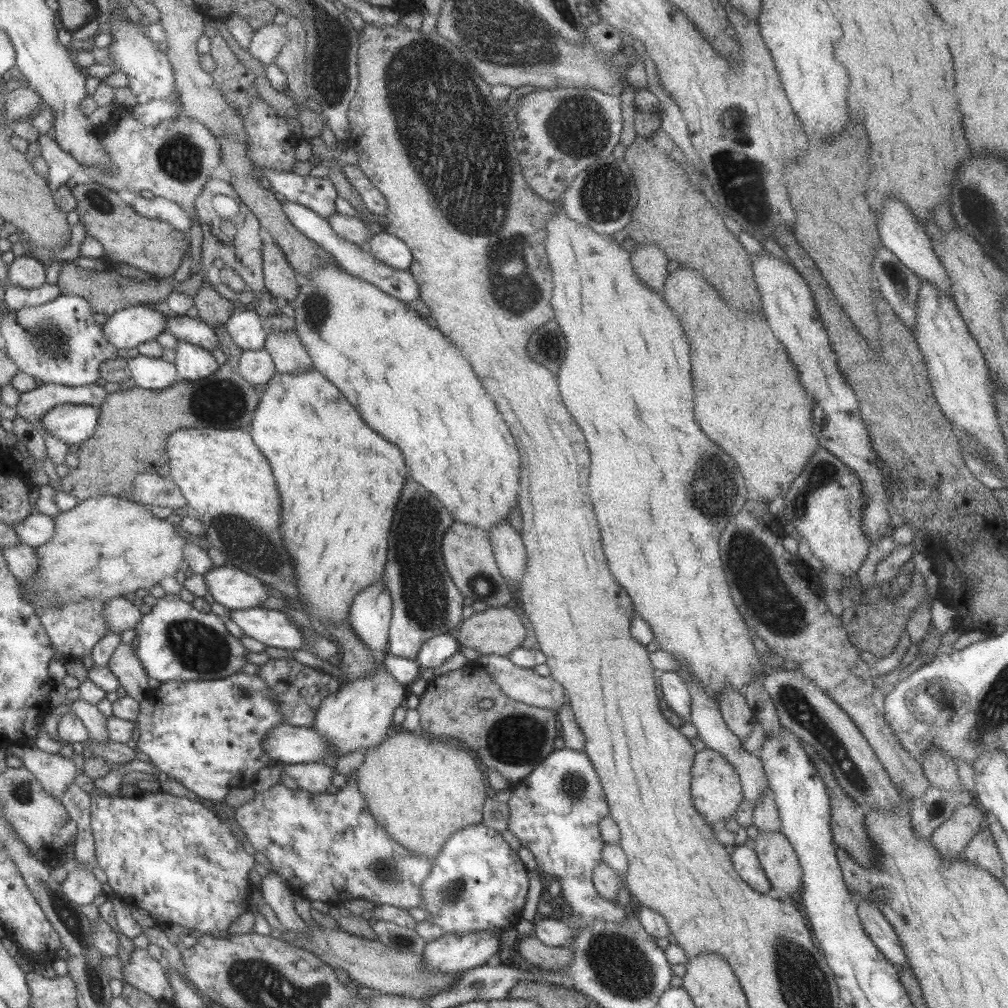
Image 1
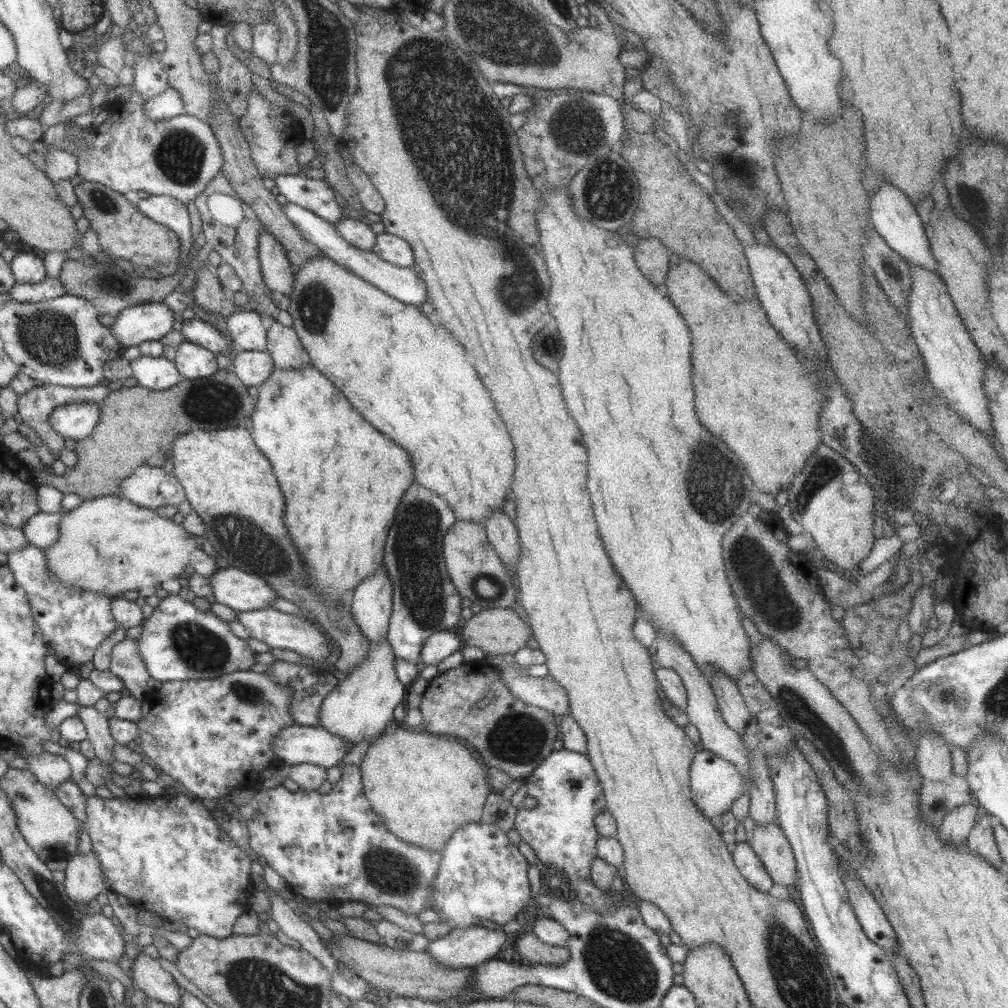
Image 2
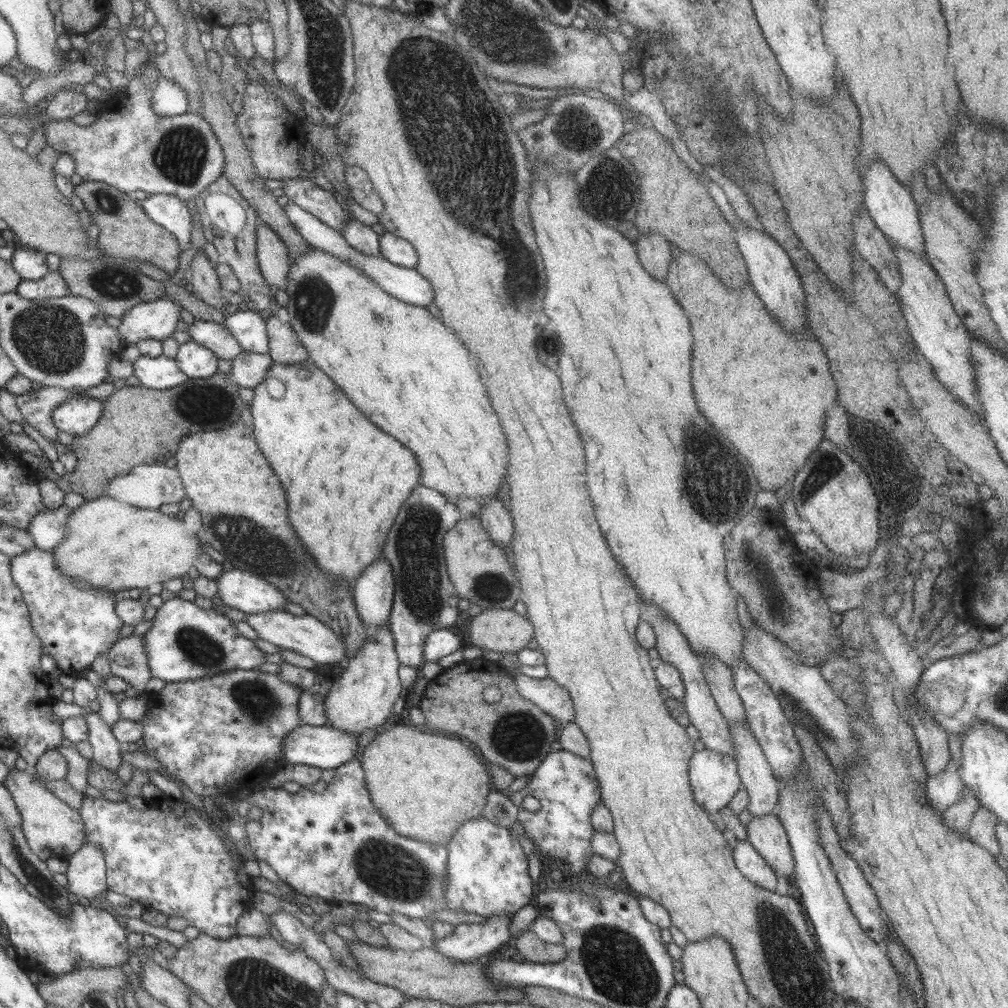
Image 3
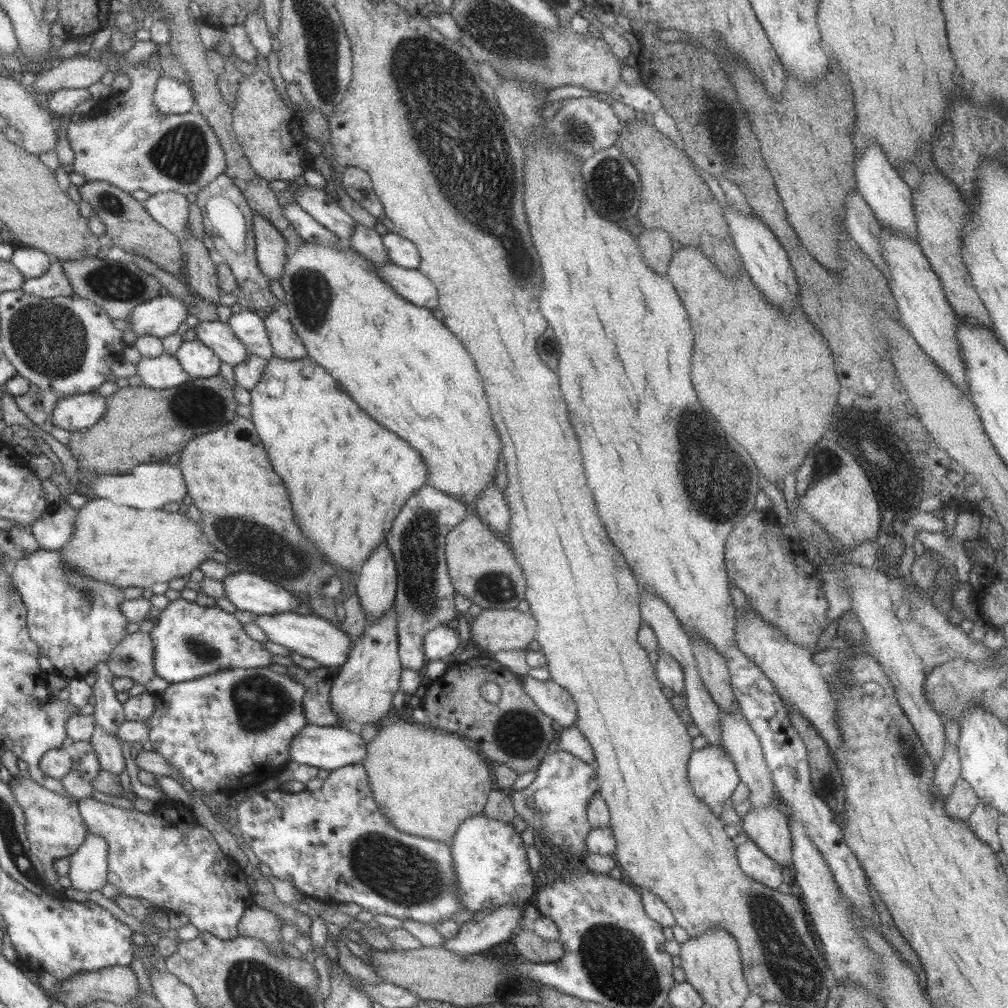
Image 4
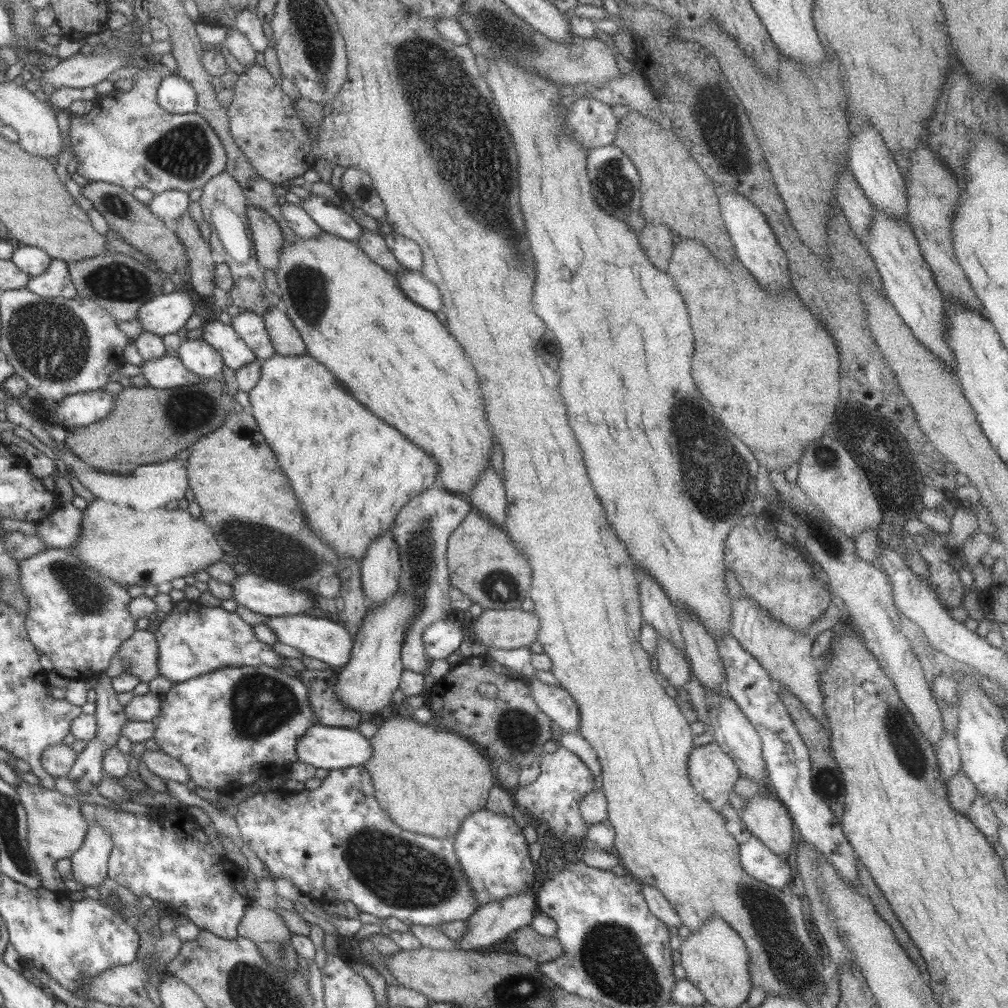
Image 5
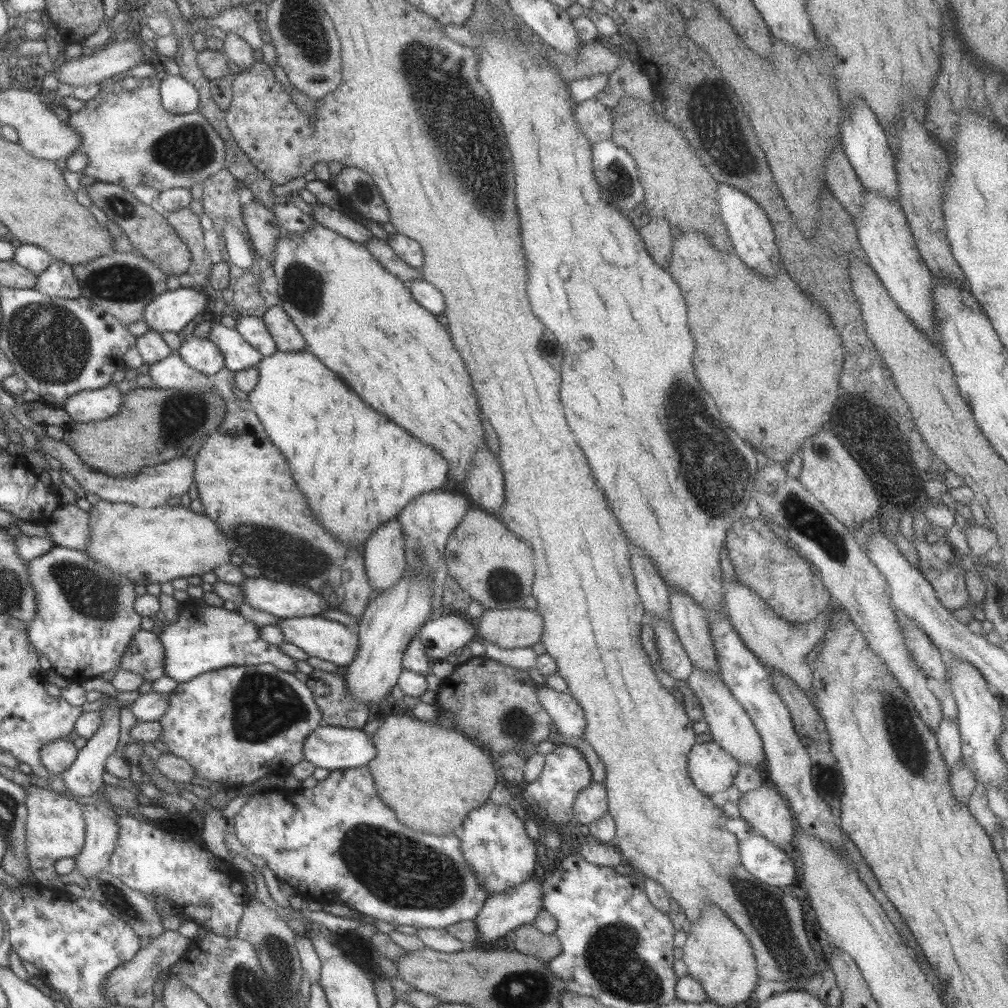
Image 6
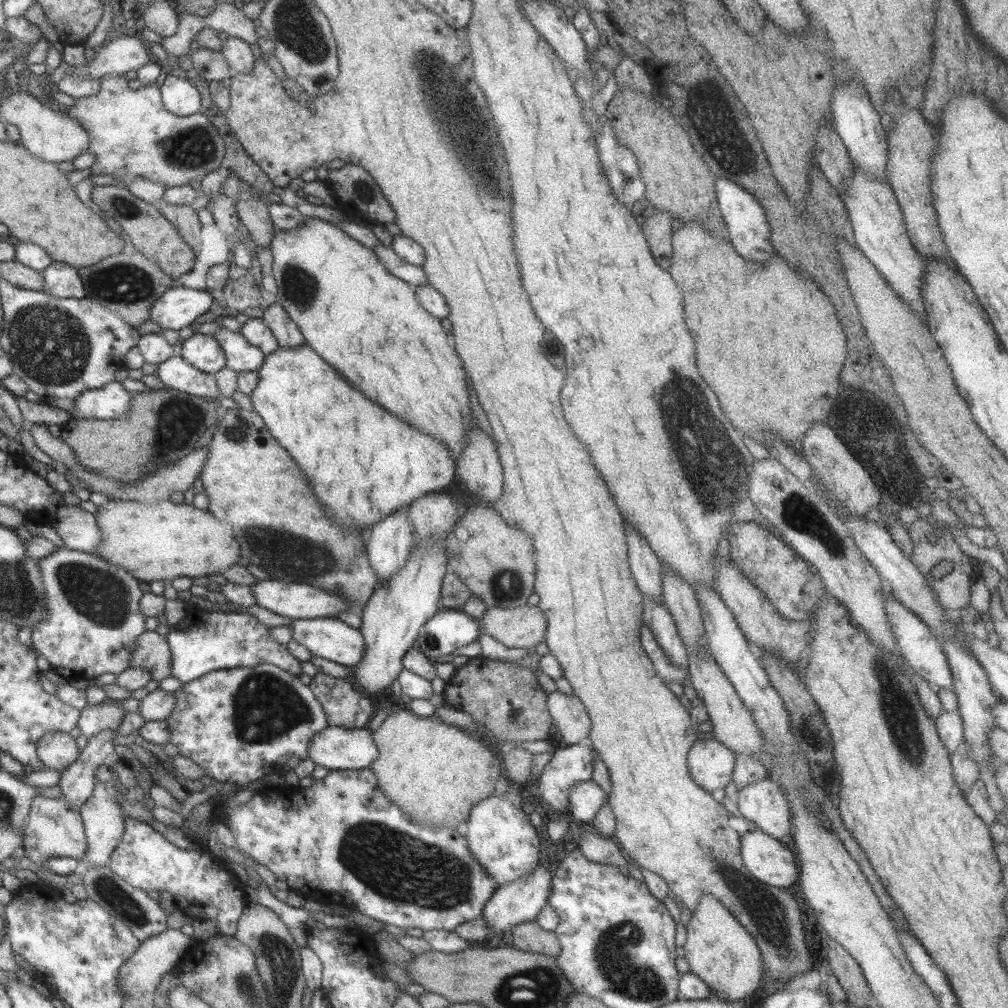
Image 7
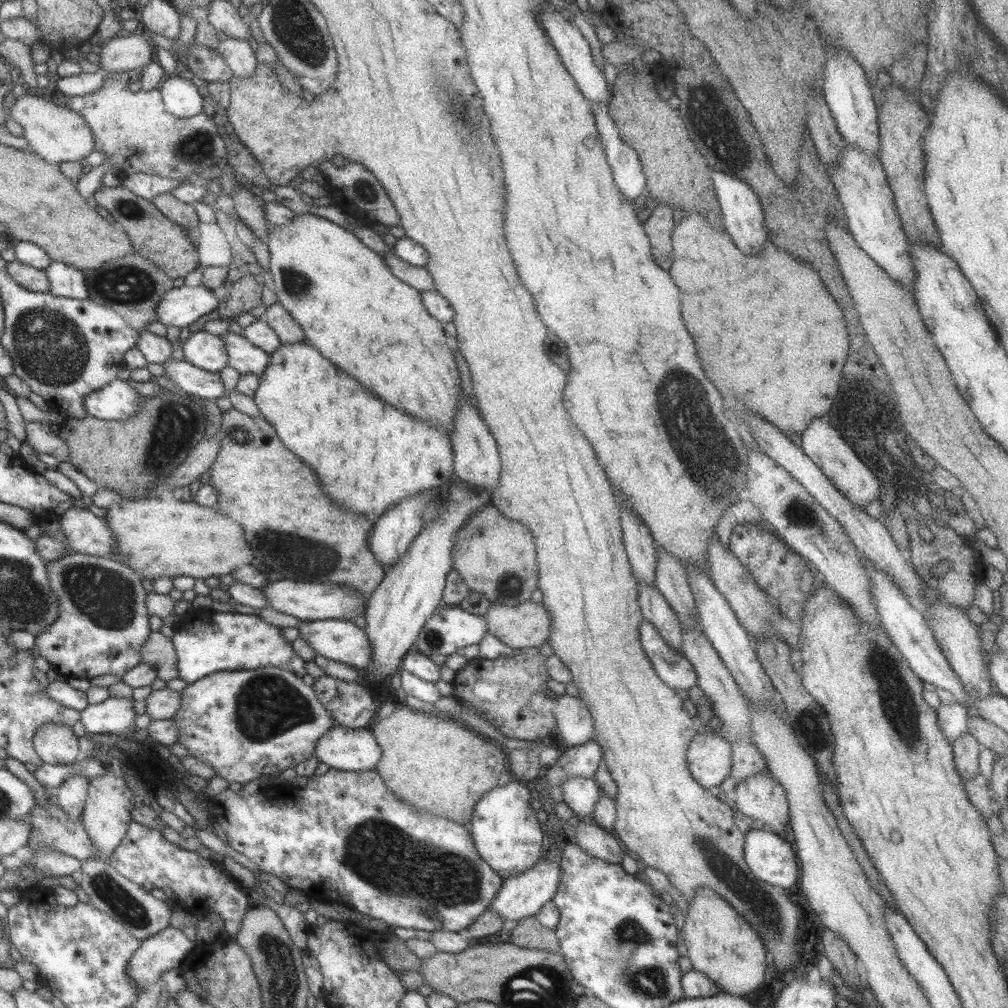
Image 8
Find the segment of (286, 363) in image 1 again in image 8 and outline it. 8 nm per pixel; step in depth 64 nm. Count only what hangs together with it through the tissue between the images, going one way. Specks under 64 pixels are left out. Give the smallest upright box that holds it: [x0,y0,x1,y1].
[263,302,305,344]

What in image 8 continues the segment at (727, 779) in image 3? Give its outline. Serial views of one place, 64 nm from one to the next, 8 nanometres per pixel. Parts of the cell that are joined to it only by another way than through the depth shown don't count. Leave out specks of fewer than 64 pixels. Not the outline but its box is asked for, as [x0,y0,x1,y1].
[688,730,733,789]

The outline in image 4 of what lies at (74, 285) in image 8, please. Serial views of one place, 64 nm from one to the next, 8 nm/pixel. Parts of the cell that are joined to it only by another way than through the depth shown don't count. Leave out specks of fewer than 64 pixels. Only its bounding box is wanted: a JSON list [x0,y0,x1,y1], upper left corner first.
[21,259,73,298]

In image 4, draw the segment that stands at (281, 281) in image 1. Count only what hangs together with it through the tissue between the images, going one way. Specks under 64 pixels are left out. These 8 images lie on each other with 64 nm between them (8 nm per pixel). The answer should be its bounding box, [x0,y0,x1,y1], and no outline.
[253,212,287,280]

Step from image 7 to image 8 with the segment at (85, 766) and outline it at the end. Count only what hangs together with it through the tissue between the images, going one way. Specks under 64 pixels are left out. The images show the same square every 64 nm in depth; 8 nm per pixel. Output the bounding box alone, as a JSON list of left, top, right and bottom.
[54,773,91,820]

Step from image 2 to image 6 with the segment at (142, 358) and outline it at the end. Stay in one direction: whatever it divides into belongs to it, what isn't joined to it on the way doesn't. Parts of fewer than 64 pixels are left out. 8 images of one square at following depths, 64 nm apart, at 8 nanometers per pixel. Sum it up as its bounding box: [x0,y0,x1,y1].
[147,354,214,392]

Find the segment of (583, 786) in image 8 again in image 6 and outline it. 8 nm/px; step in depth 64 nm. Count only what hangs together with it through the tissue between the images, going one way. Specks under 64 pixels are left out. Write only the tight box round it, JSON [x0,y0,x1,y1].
[574,781,607,825]

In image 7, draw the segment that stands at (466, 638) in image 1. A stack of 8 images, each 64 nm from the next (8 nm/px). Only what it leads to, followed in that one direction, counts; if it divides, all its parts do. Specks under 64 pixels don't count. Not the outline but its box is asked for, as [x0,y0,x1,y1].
[480,606,547,650]

